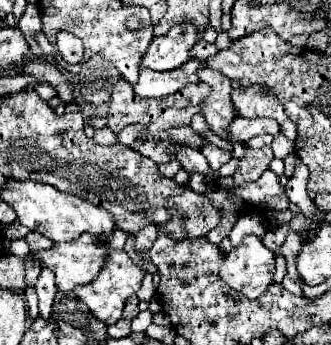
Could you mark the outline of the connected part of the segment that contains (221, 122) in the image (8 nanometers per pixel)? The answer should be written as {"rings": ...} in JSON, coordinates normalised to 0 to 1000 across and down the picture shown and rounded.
{"rings":[[[631,194],[601,200],[595,223],[601,223],[601,235],[613,235],[637,252],[637,270],[607,299],[607,328],[625,345],[631,374],[650,391],[680,403],[686,357],[716,333],[704,316],[704,299],[698,299],[698,229]]]}

